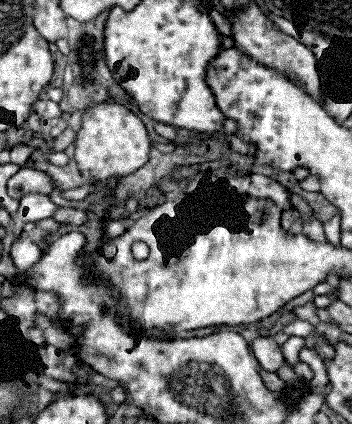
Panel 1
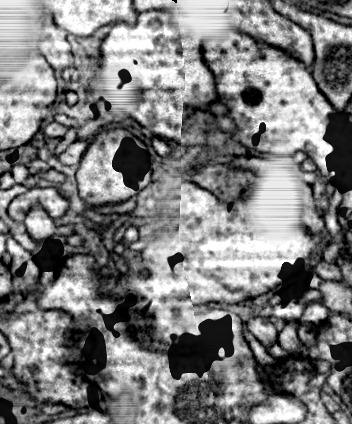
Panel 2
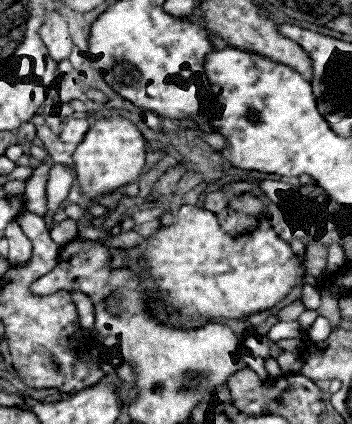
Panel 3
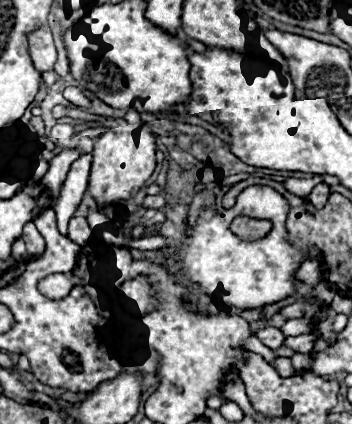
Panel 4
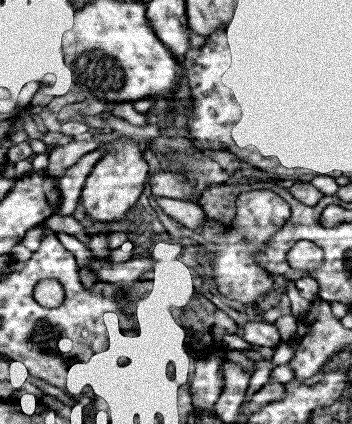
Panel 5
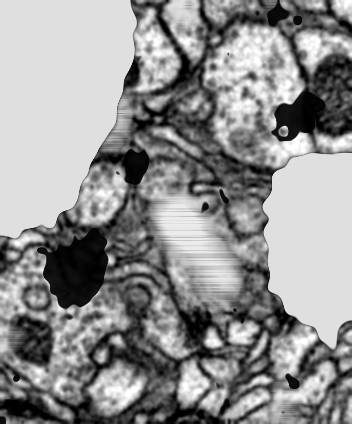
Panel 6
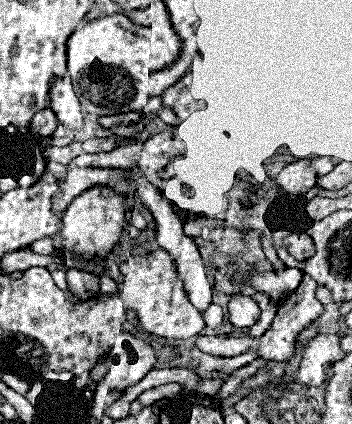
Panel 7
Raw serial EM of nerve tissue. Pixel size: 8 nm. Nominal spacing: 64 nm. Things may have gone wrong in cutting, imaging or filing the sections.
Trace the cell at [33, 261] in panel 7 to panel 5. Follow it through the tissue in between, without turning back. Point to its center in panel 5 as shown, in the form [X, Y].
[33, 239]

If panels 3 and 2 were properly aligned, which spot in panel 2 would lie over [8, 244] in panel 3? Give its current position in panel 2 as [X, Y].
[10, 264]

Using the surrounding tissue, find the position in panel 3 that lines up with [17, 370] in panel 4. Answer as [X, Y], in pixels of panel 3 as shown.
[1, 374]

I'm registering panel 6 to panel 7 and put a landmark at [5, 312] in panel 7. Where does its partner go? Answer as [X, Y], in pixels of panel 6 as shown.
[6, 293]

